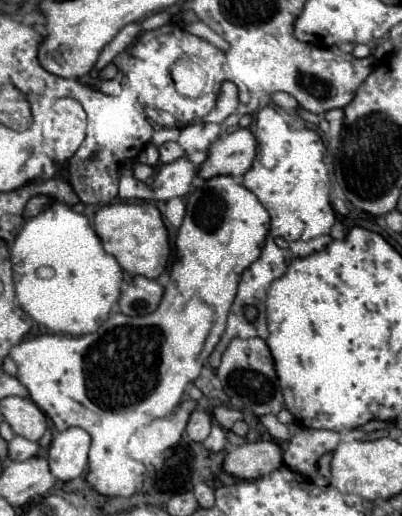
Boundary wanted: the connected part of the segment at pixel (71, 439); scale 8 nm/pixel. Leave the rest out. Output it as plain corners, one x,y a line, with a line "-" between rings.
70,427
58,433
48,449
50,473
60,483
68,483
80,477
88,463
88,449
90,449
90,435
84,429

